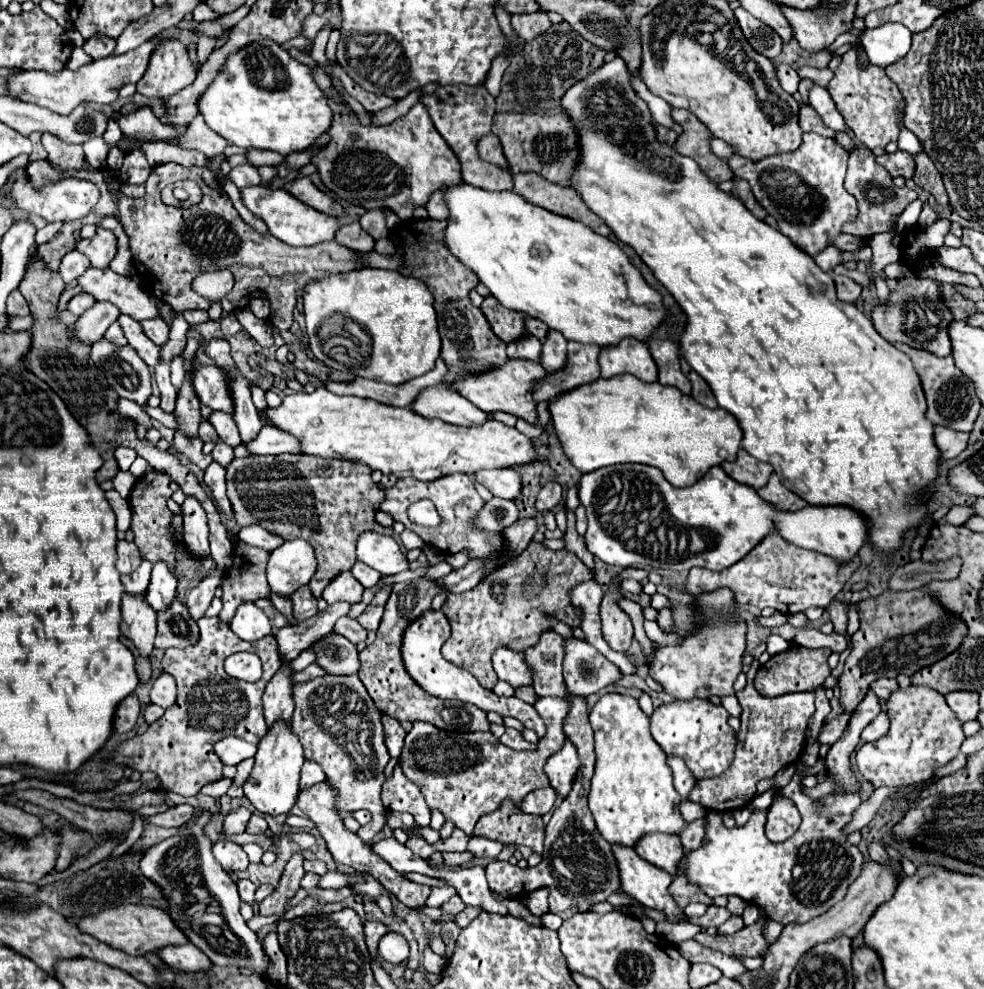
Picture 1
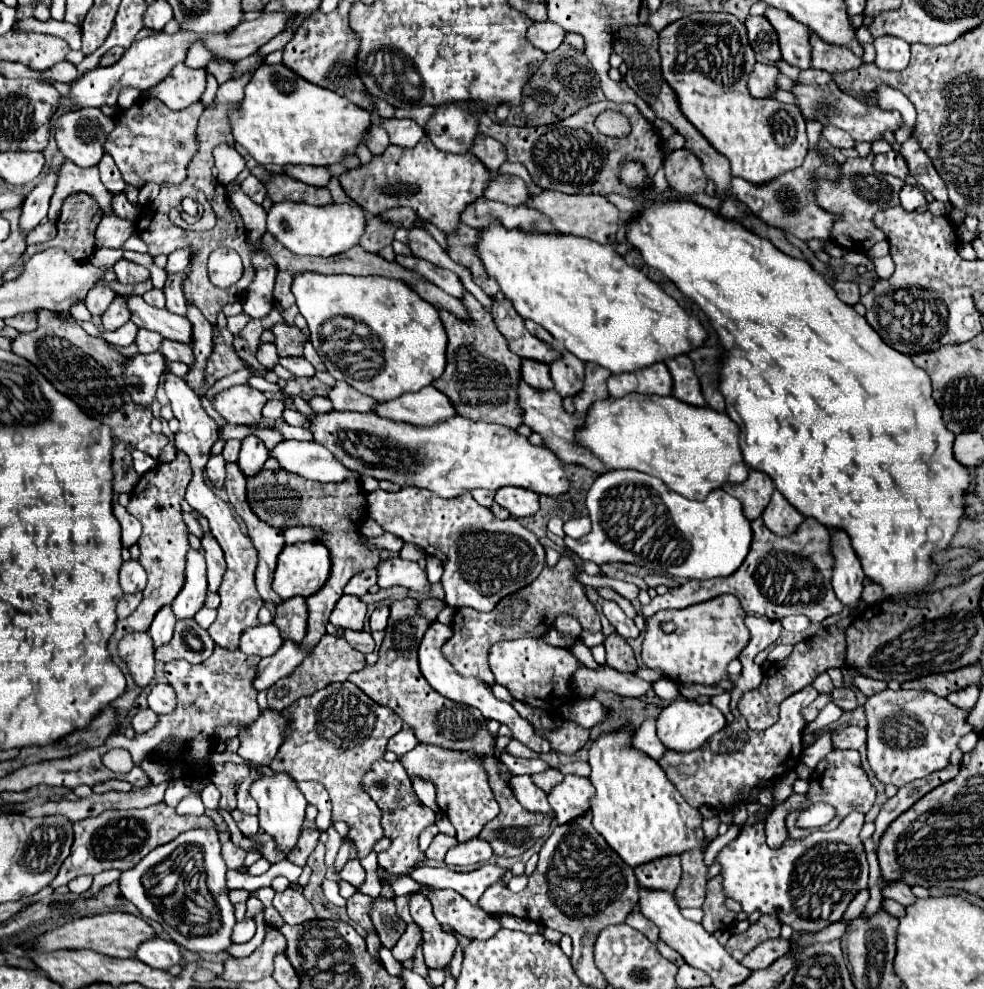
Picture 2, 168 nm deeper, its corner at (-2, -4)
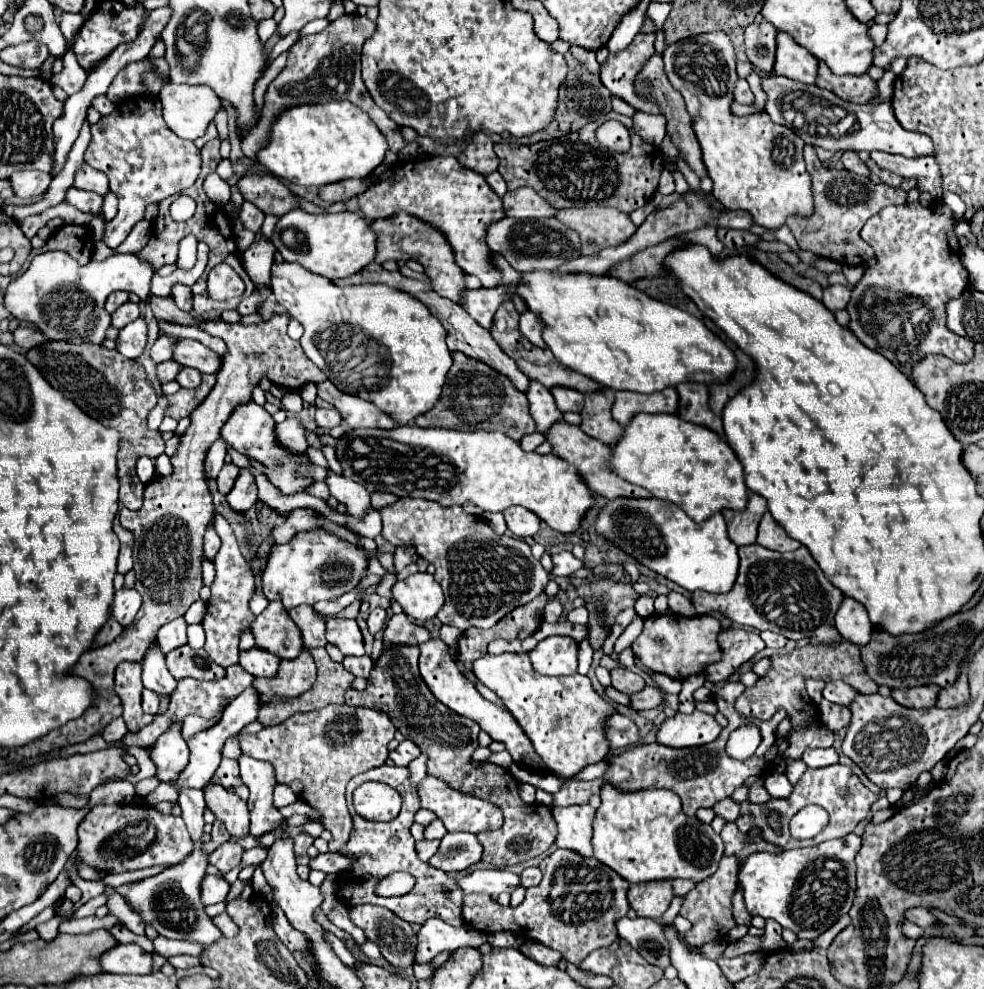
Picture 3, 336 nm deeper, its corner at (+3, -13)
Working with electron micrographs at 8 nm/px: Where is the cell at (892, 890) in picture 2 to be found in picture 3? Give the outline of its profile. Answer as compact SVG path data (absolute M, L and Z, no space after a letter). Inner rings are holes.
M908 909L908 911L906 911L906 919L912 921L912 923L916 923L916 925L920 925L920 927L924 927L924 929L942 923L936 915L932 915L932 913L926 911L926 909Z

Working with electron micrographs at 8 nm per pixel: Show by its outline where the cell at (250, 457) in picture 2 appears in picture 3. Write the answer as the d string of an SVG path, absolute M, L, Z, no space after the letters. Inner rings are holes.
M242 469L238 475L238 481L234 483L234 489L230 495L226 495L226 501L234 513L246 513L254 503L258 501L258 489L254 477Z

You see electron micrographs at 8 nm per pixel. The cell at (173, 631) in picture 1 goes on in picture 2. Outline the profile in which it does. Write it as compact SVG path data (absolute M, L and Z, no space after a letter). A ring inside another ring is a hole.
M193 618L179 620L175 624L175 634L169 644L155 650L155 660L171 662L171 660L187 660L191 664L199 664L207 660L213 652L215 642L209 632L201 628Z

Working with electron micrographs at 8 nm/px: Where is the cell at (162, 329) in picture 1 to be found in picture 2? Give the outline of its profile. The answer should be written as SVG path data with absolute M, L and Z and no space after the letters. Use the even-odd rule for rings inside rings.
M163 340L161 342L161 348L159 352L163 352L163 356L167 360L179 360L179 362L185 362L185 364L191 364L193 356L191 356L191 348L183 342L173 342L173 340Z

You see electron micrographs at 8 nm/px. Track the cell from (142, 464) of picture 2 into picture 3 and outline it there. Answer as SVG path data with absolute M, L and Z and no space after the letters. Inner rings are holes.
M140 457L138 463L136 463L136 473L138 473L142 483L152 481L152 477L154 477L154 461L150 457Z

